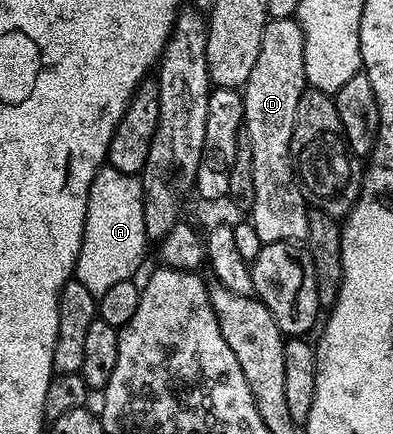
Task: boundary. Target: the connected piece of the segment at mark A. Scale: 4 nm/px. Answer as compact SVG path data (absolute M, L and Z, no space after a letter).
M104 165L95 176L87 200L87 220L83 228L83 244L79 248L75 281L99 299L103 292L120 282L128 282L145 258L145 221L143 220L143 188L138 175L119 172Z

